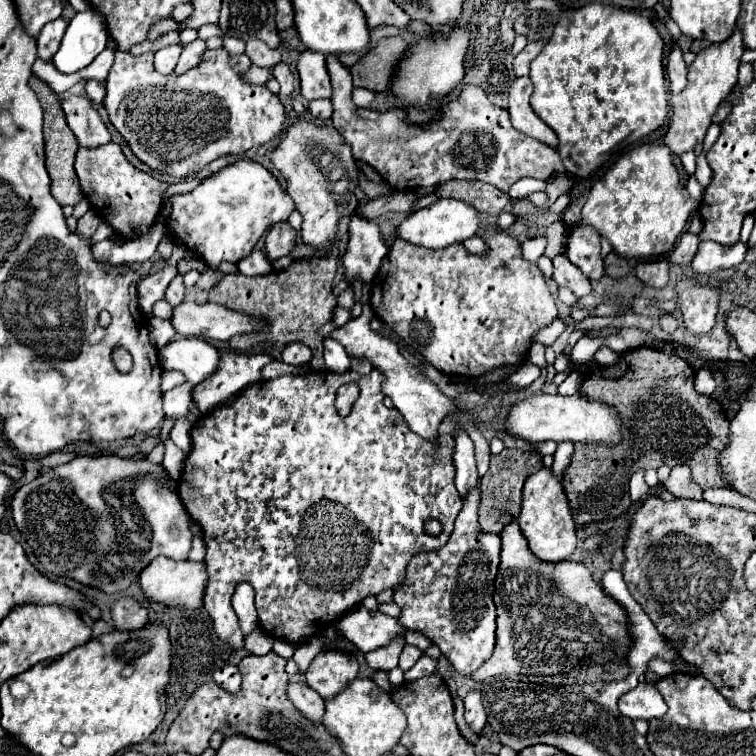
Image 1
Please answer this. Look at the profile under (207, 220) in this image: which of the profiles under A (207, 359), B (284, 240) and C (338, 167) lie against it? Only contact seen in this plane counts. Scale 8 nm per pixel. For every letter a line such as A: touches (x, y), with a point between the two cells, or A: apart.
A: apart
B: touches (275, 223)
C: touches (290, 197)

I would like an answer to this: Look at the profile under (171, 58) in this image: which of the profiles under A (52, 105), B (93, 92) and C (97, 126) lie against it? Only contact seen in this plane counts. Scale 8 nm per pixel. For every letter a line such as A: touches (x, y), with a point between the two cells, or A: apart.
A: apart
B: apart
C: apart

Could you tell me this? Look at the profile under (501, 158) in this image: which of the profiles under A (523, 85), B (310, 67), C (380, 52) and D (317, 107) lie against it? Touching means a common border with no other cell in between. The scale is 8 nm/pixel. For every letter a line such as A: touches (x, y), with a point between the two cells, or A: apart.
A: touches (526, 133)
B: touches (329, 76)
C: touches (351, 77)
D: touches (332, 109)

